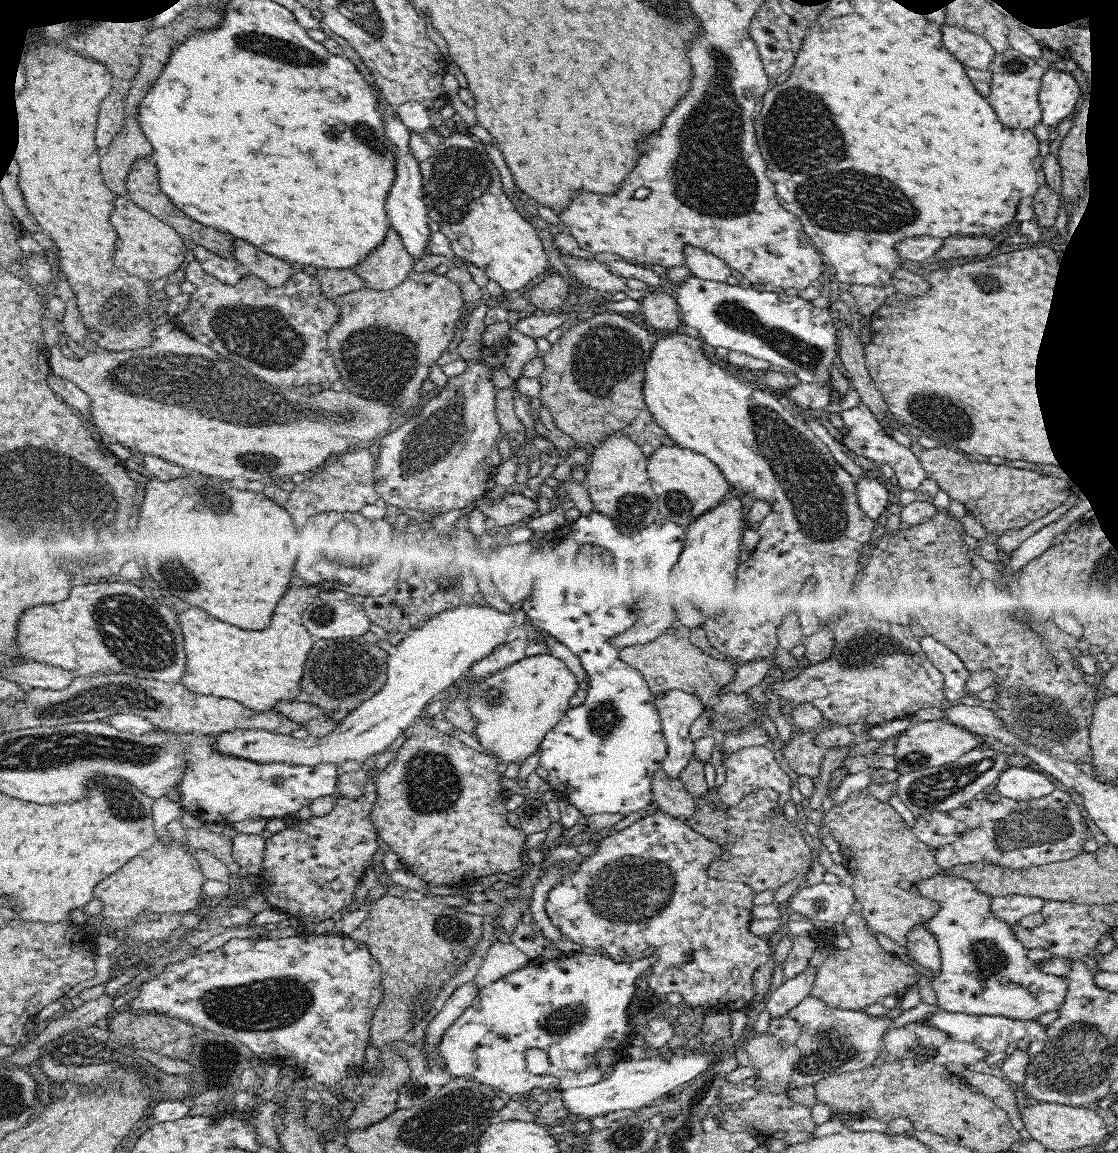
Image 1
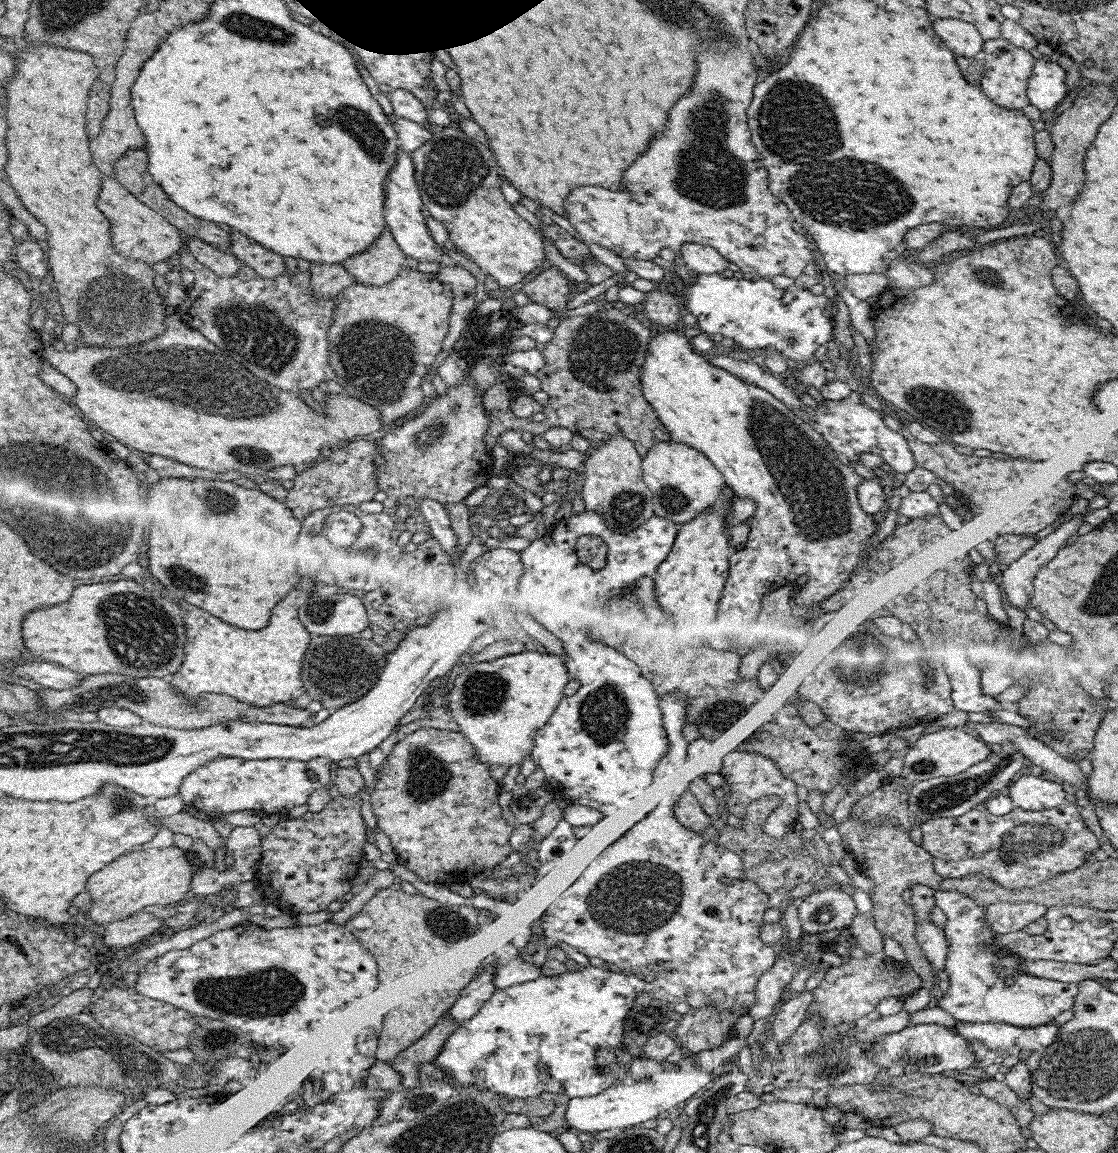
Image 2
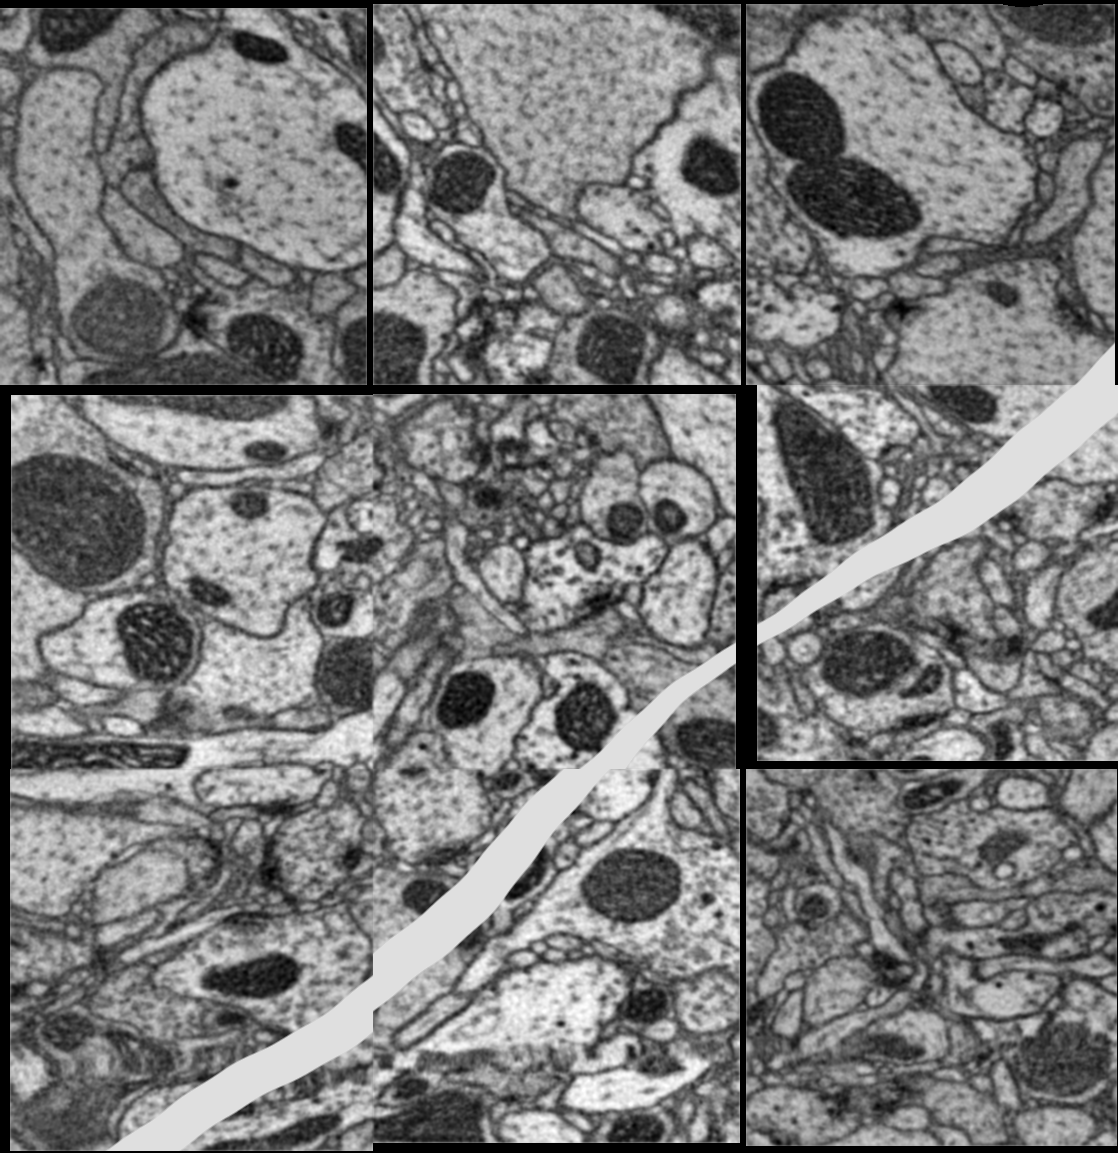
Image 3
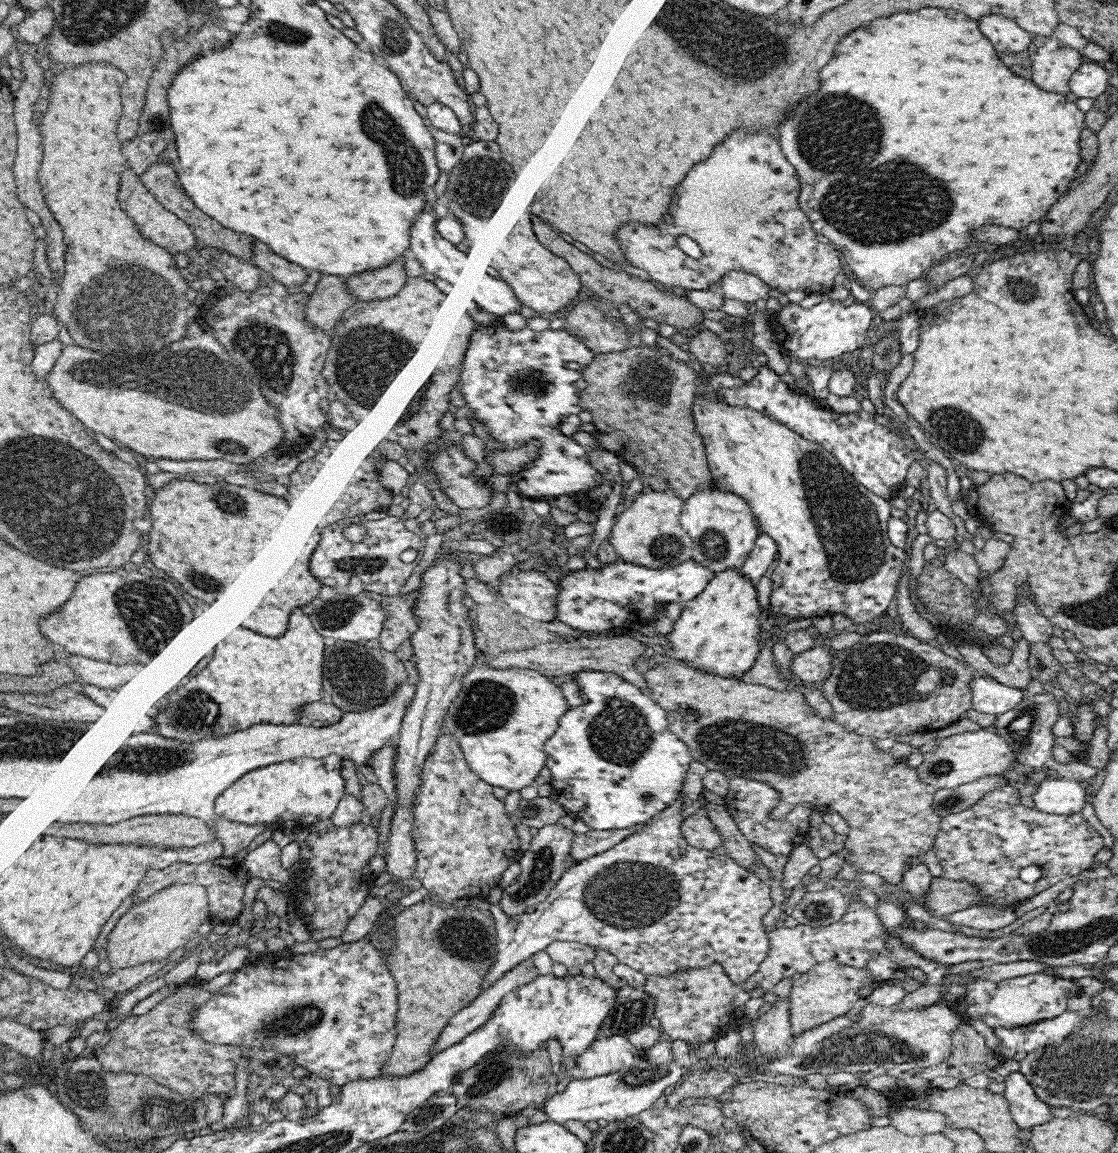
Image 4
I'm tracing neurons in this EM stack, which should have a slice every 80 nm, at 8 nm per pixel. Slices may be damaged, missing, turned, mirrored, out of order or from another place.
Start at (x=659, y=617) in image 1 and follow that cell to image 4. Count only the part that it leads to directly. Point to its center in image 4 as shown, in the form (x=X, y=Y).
(x=614, y=654)

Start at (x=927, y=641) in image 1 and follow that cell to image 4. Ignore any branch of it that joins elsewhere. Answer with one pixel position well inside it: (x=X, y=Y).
(x=990, y=698)

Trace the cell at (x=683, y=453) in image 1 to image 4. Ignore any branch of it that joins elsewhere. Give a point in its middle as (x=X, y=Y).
(x=722, y=529)

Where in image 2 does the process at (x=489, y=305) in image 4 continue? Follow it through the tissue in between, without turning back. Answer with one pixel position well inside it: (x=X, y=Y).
(x=404, y=201)

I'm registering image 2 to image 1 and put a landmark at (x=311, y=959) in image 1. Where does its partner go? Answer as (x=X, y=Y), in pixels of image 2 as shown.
(x=303, y=950)

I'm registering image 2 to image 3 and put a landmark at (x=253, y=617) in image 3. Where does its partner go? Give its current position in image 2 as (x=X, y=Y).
(x=242, y=612)

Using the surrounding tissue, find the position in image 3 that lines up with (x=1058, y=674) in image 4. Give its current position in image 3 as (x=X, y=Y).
(x=1050, y=676)

